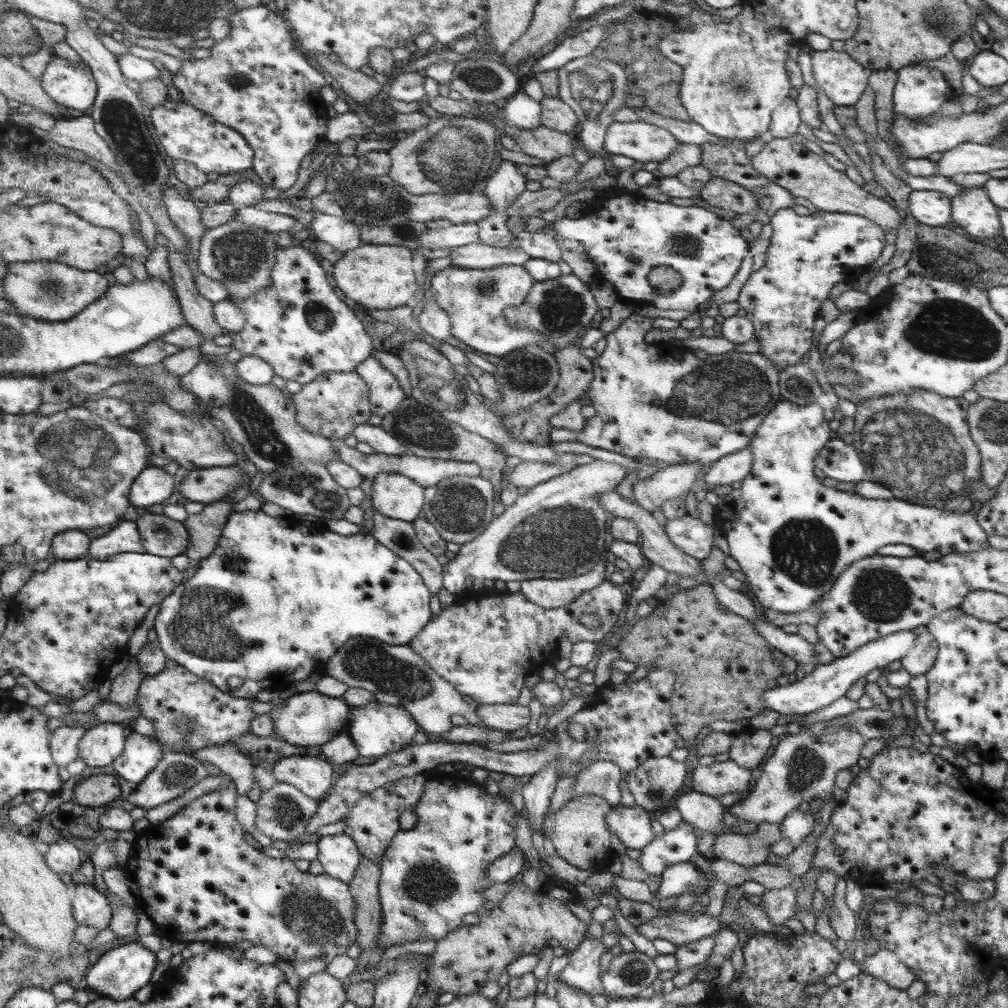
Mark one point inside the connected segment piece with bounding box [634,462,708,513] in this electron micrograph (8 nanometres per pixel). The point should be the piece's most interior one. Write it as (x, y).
(665, 485)

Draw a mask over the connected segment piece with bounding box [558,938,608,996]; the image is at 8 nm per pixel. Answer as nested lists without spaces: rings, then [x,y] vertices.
[[[584,939],[570,956],[570,963],[562,970],[558,980],[590,996],[602,994],[604,989],[600,976],[600,958],[607,951],[600,939]]]

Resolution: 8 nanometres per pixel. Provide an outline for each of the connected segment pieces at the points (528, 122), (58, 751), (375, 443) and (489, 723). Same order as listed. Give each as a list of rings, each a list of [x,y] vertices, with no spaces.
[[[524,90],[516,91],[505,102],[504,120],[519,129],[535,129],[540,126],[540,118],[543,118],[543,110],[540,110],[540,102],[526,96]]]
[[[65,725],[56,729],[51,740],[55,761],[61,768],[70,766],[81,757],[81,744],[90,728]]]
[[[364,423],[355,426],[352,436],[357,442],[366,442],[376,453],[384,453],[387,455],[398,456],[405,455],[406,447],[397,438],[390,436],[381,426],[372,426],[372,424]]]
[[[489,704],[475,706],[483,726],[499,731],[513,732],[530,722],[530,707],[516,704]]]

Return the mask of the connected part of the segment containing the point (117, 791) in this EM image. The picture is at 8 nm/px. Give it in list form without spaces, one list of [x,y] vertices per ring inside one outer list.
[[[92,775],[78,785],[72,800],[90,808],[110,805],[123,796],[123,786],[114,775]]]

